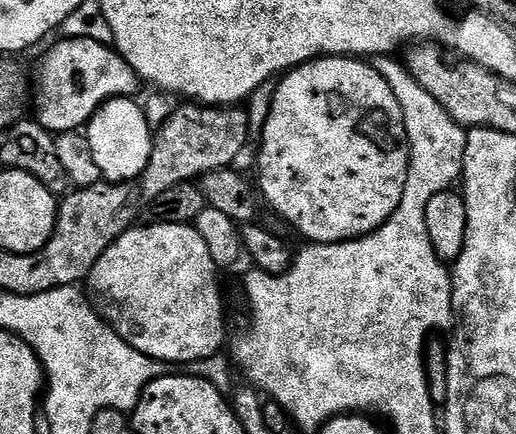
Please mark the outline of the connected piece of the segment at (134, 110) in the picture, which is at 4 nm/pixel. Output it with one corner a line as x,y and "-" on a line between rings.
113,97
111,101
105,101
88,120
86,136
88,149
92,152
93,159
105,182
135,181
142,175
142,171
146,171
146,163
150,163
152,154
154,130
148,125
143,104
139,100
130,97

